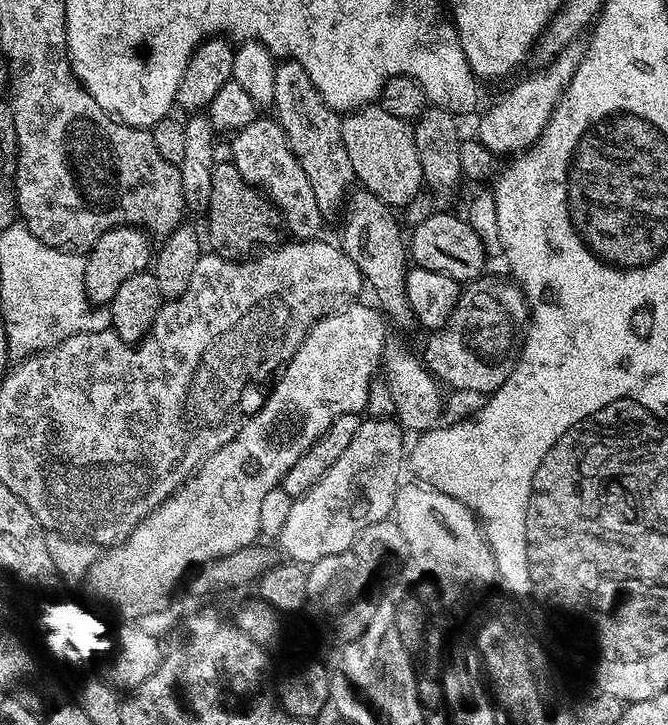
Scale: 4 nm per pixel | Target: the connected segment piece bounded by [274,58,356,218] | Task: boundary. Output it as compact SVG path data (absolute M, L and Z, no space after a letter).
M281 59L276 66L274 74L274 119L282 126L282 130L288 139L290 150L294 150L294 158L306 170L306 178L310 178L310 186L314 189L314 199L318 201L318 210L326 218L339 213L343 209L344 201L348 199L354 188L356 175L350 166L350 154L346 154L346 142L342 142L342 130L340 129L341 113L336 112L322 98L322 94L310 82L310 74L296 60Z

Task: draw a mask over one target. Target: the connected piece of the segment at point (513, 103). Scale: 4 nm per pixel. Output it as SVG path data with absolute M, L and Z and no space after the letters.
M579 43L566 46L558 58L554 58L549 64L537 67L533 76L520 80L497 104L492 104L484 112L474 132L475 139L493 154L499 152L519 153L521 150L531 148L532 143L539 138L546 122L550 122L552 111L560 100L564 88L570 82L578 62L584 57L584 48Z

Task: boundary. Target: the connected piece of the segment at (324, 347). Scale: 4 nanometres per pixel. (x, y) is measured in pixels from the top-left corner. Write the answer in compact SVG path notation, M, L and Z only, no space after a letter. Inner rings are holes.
M353 302L349 304L348 307L343 308L343 310L341 310L340 312L335 312L334 314L330 314L329 316L323 316L323 318L321 318L321 320L318 321L317 324L312 329L310 329L310 331L308 331L308 333L306 334L306 338L303 340L303 342L300 343L300 345L298 346L298 350L293 356L291 356L291 358L288 360L288 363L285 364L284 367L280 369L278 375L275 377L274 383L271 385L271 387L267 389L266 395L264 397L264 402L263 404L260 405L260 409L258 409L257 412L251 413L251 415L249 415L247 419L245 419L243 423L241 423L240 430L239 432L237 432L233 440L231 440L230 442L226 442L226 446L222 446L214 454L210 454L207 458L205 458L204 463L201 464L200 467L197 468L196 471L193 472L192 475L189 476L188 479L185 480L184 483L181 484L179 488L177 488L175 494L173 494L173 496L171 496L170 498L166 498L164 501L162 501L160 505L158 505L158 507L156 507L156 509L154 509L153 512L151 512L150 515L146 517L143 520L143 522L141 522L141 524L138 525L137 528L134 529L127 538L125 538L124 541L122 541L122 543L111 545L111 547L109 547L107 550L101 551L104 552L101 554L101 556L99 553L99 555L97 555L95 559L93 559L92 565L89 566L88 568L86 585L88 584L89 590L92 591L93 594L96 595L97 598L100 599L102 603L113 604L113 606L116 607L117 610L120 611L122 615L129 616L129 618L132 619L129 621L132 622L139 621L141 616L150 614L154 610L162 610L163 608L166 607L168 601L173 599L175 592L172 591L174 591L175 588L179 586L180 579L182 579L184 575L185 575L184 576L185 579L185 577L187 577L189 573L199 568L200 565L208 564L210 561L217 560L218 558L222 558L226 554L234 554L234 550L242 550L242 546L250 546L251 544L257 543L258 537L261 535L260 527L258 526L258 513L260 511L260 507L262 506L262 502L264 501L264 499L266 499L266 494L270 490L274 490L275 488L281 487L282 481L284 479L284 475L286 474L286 470L290 470L290 466L294 466L294 462L298 462L298 458L302 458L302 454L306 454L306 450L310 450L310 446L314 446L314 442L318 442L318 438L322 438L322 434L326 434L326 430L330 427L330 425L332 425L332 423L334 422L334 418L336 416L341 416L342 414L360 414L363 413L365 409L367 409L368 407L368 391L370 390L370 382L377 375L378 369L381 367L382 361L384 359L384 349L386 347L386 339L384 340L384 335L387 334L388 332L387 326L389 327L389 325L386 323L385 317L381 315L381 313L377 311L377 309L373 307L371 303L369 303L370 305L360 304L360 303L361 302Z

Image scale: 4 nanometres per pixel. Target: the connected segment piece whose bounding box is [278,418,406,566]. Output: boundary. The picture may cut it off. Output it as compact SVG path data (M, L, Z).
M392 418L361 419L354 438L350 438L350 446L342 450L342 458L326 470L326 474L313 488L302 496L295 497L290 506L290 514L286 517L286 526L282 526L278 537L279 547L289 561L310 566L322 558L330 558L330 554L342 554L349 551L366 526L374 522L382 522L393 515L392 507L396 497L396 489L402 483L400 477L400 455L404 452L405 429Z

